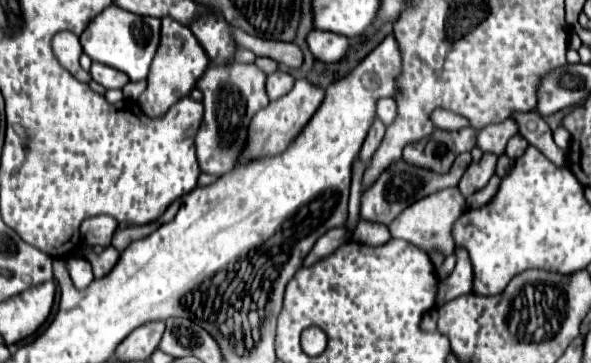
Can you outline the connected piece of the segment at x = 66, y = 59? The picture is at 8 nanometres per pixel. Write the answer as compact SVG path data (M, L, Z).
M57 32L51 40L51 48L53 48L53 54L55 58L59 60L59 64L69 70L77 80L81 82L89 82L91 76L89 72L85 72L81 66L79 66L79 56L83 54L81 50L81 42L75 34L71 32Z

